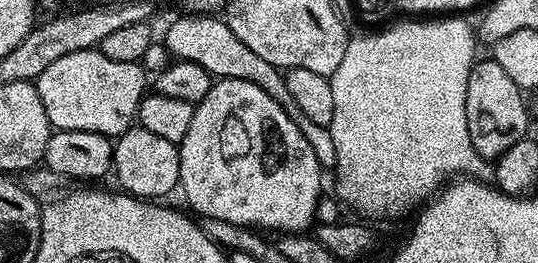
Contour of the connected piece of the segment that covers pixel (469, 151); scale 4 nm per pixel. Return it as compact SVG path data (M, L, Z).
M443 16L438 20L403 20L400 26L392 30L383 30L380 34L367 34L364 38L352 37L345 48L345 57L337 64L337 72L330 74L333 88L333 120L329 127L333 136L335 149L335 190L340 203L352 206L359 214L367 218L395 218L406 210L414 211L435 197L448 182L460 176L470 176L480 182L490 183L495 177L494 165L483 158L473 148L473 140L469 140L469 124L465 120L465 88L469 88L469 72L477 61L475 42L477 34L463 16Z

